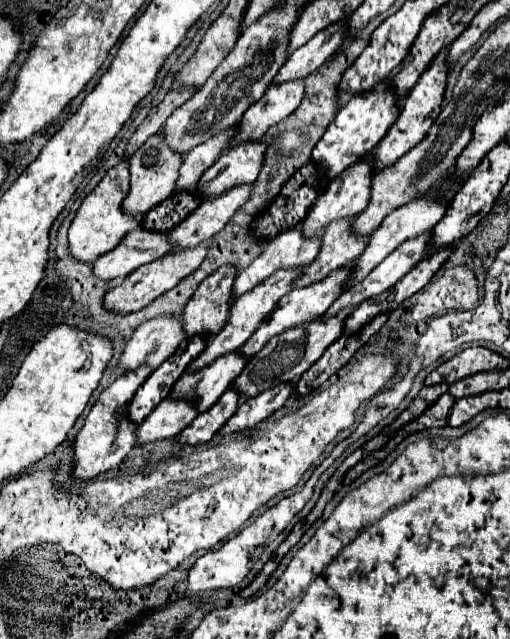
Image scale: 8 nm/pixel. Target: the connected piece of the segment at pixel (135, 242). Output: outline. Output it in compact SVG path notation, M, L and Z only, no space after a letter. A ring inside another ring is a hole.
M138 228L130 232L114 250L100 256L94 264L94 276L102 280L124 278L134 272L138 266L154 262L168 254L168 240L164 240L164 232L150 232L146 228Z

